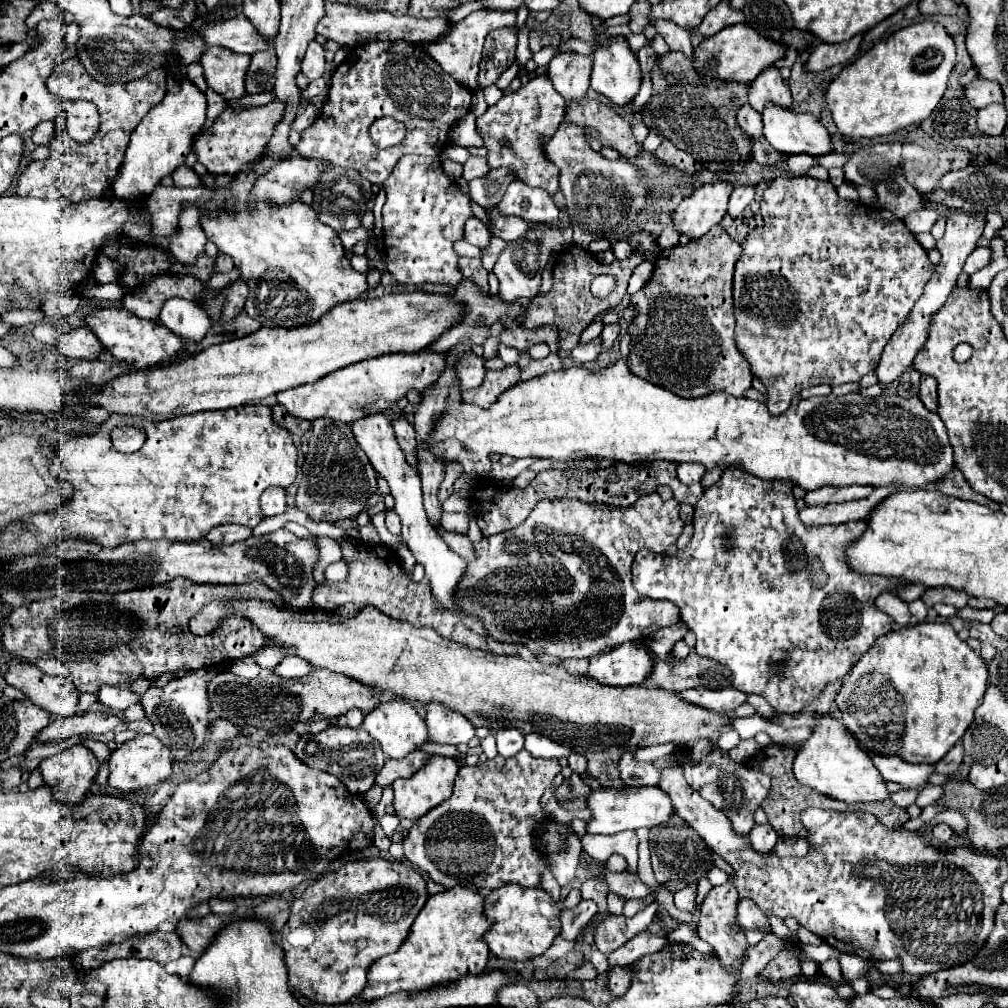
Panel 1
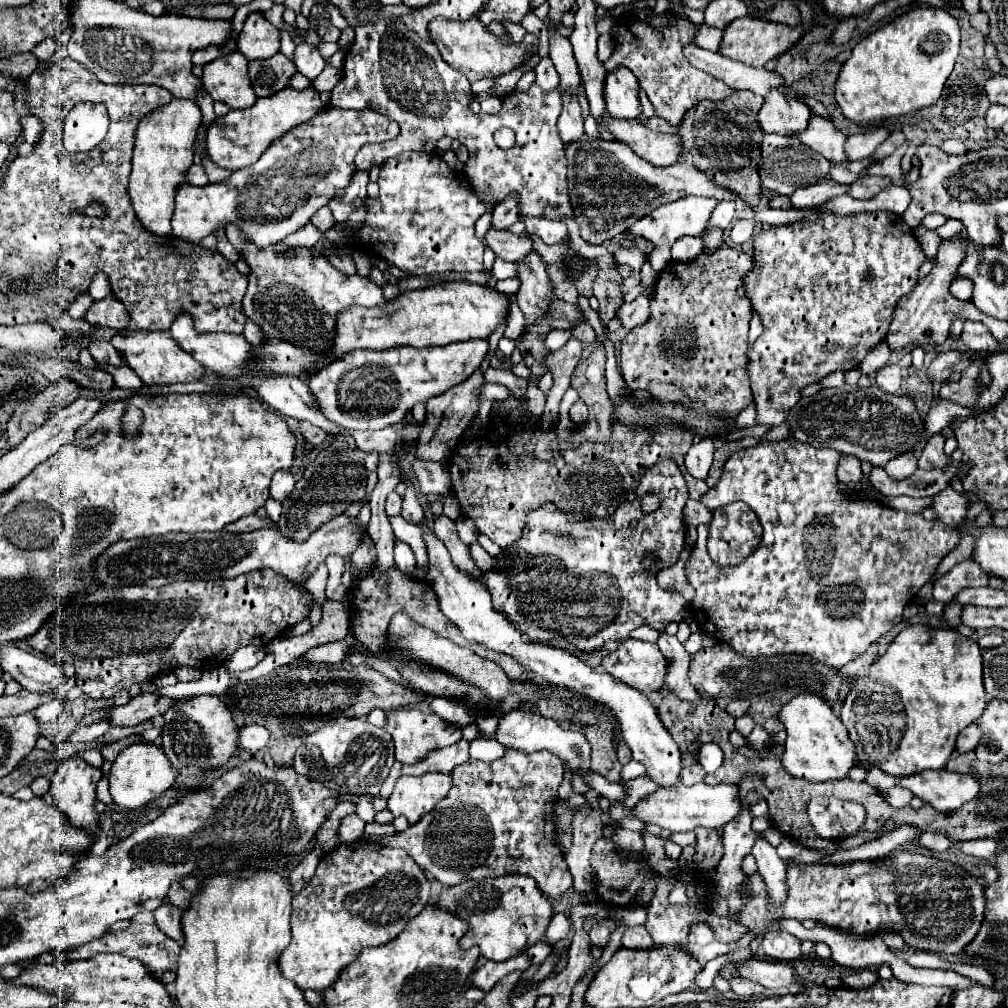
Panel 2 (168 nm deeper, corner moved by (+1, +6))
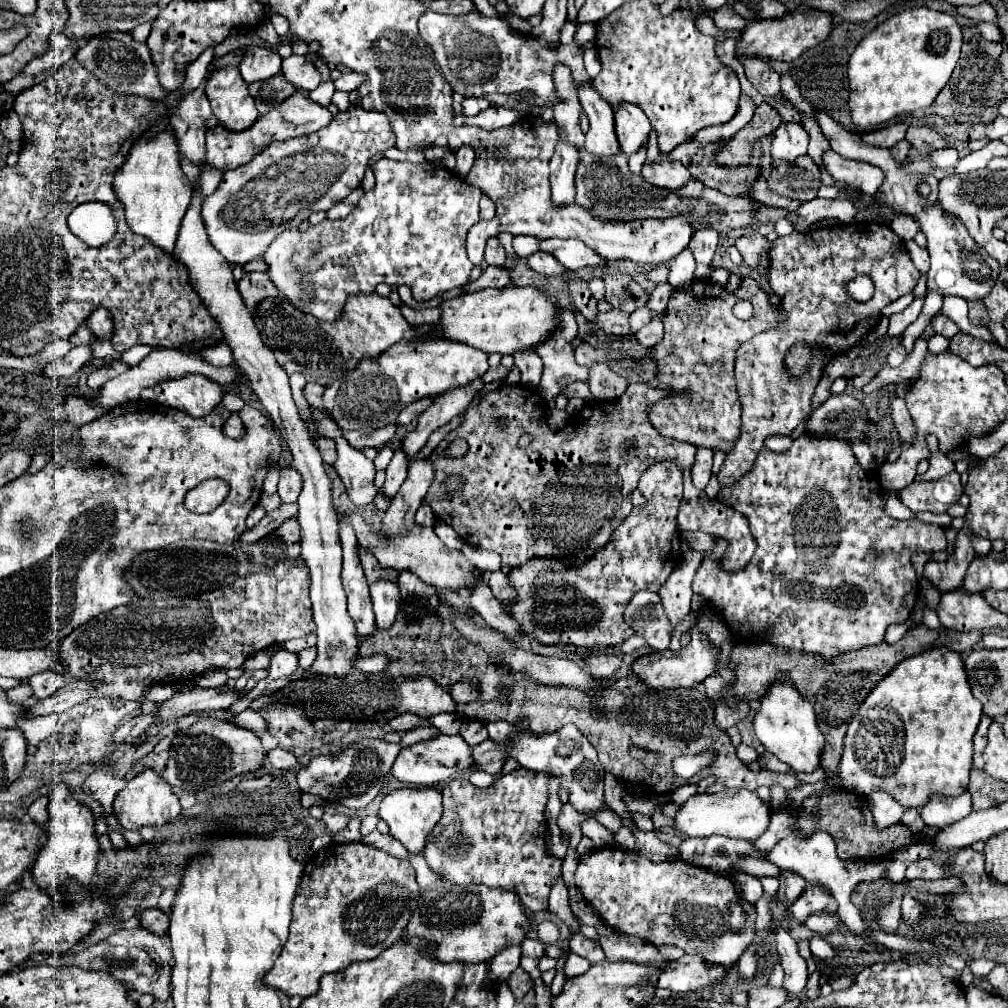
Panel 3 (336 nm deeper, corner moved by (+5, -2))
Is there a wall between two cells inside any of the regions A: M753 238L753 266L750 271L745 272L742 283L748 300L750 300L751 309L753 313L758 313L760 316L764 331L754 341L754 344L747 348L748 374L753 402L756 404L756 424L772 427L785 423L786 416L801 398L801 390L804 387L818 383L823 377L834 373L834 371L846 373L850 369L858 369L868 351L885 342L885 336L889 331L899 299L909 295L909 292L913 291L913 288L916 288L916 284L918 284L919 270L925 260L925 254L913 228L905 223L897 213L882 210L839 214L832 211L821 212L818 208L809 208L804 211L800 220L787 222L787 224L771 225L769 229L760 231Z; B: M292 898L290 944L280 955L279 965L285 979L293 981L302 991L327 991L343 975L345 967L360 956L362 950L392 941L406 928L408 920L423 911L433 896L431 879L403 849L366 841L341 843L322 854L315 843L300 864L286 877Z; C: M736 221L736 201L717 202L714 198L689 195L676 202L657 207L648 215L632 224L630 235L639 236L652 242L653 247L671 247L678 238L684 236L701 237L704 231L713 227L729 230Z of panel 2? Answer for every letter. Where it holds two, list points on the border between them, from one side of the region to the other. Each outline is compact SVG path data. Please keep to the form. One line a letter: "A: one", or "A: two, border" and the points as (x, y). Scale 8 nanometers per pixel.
A: one
B: two, border (321, 853), (313, 874), (293, 896)
C: two, border (717, 202), (707, 221), (706, 226), (708, 228)

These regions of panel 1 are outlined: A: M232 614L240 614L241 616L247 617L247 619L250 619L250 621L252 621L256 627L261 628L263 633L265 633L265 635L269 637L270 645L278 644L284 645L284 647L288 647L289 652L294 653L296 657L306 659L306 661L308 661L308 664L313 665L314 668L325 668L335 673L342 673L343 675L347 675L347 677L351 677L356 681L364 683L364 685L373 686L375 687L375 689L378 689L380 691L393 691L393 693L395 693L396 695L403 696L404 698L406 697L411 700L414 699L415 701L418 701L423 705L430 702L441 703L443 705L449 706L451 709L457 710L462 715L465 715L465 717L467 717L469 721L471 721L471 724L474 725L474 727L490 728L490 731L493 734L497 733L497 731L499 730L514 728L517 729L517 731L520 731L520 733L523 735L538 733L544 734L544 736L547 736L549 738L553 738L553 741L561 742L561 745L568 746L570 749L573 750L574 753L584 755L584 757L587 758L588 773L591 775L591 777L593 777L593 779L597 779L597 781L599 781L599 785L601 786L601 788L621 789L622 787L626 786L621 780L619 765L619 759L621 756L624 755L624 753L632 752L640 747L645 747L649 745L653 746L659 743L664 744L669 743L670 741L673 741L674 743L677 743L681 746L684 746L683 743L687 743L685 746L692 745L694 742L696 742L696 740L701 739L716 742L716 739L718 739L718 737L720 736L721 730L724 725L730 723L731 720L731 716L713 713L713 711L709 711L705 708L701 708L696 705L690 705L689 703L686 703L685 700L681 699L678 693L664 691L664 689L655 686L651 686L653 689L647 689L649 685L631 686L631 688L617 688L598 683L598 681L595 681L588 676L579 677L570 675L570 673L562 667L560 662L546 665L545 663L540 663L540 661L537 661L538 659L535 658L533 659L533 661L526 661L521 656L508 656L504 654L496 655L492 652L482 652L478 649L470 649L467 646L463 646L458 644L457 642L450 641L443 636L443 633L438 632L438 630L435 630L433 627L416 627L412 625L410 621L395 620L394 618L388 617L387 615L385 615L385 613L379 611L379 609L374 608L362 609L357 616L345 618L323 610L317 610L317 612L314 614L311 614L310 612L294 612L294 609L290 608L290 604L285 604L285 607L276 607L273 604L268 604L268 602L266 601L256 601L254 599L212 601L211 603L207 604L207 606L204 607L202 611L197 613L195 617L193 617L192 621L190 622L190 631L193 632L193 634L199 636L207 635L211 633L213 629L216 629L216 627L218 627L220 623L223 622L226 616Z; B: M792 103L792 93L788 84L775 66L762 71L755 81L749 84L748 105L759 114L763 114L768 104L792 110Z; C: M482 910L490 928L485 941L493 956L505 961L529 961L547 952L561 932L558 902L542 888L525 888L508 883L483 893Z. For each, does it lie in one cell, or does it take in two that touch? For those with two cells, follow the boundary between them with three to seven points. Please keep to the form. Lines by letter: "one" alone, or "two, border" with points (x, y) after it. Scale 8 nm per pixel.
A: one
B: one
C: one

